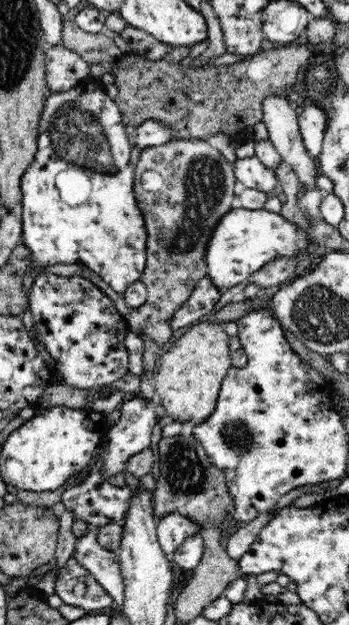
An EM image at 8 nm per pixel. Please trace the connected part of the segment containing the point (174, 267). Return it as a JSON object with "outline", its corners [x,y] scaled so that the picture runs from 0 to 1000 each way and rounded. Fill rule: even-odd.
{"outline":[[[504,221],[453,234],[413,237],[387,262],[387,290],[381,291],[387,322],[401,334],[421,371],[418,422],[401,440],[401,448],[421,458],[421,477],[413,486],[393,491],[370,490],[352,474],[315,461],[315,456],[304,454],[281,438],[229,424],[235,442],[269,453],[324,483],[330,494],[355,509],[358,518],[395,534],[398,531],[427,534],[461,555],[493,536],[487,507],[539,480],[539,472],[550,467],[556,456],[590,442],[582,414],[587,394],[630,349],[679,328],[670,310],[676,290],[668,266],[659,266],[653,256],[630,246],[605,226],[590,222]],[[447,278],[458,282],[464,294],[447,307],[430,307],[424,301],[436,301],[436,298],[424,298],[424,294],[447,294]]]}

